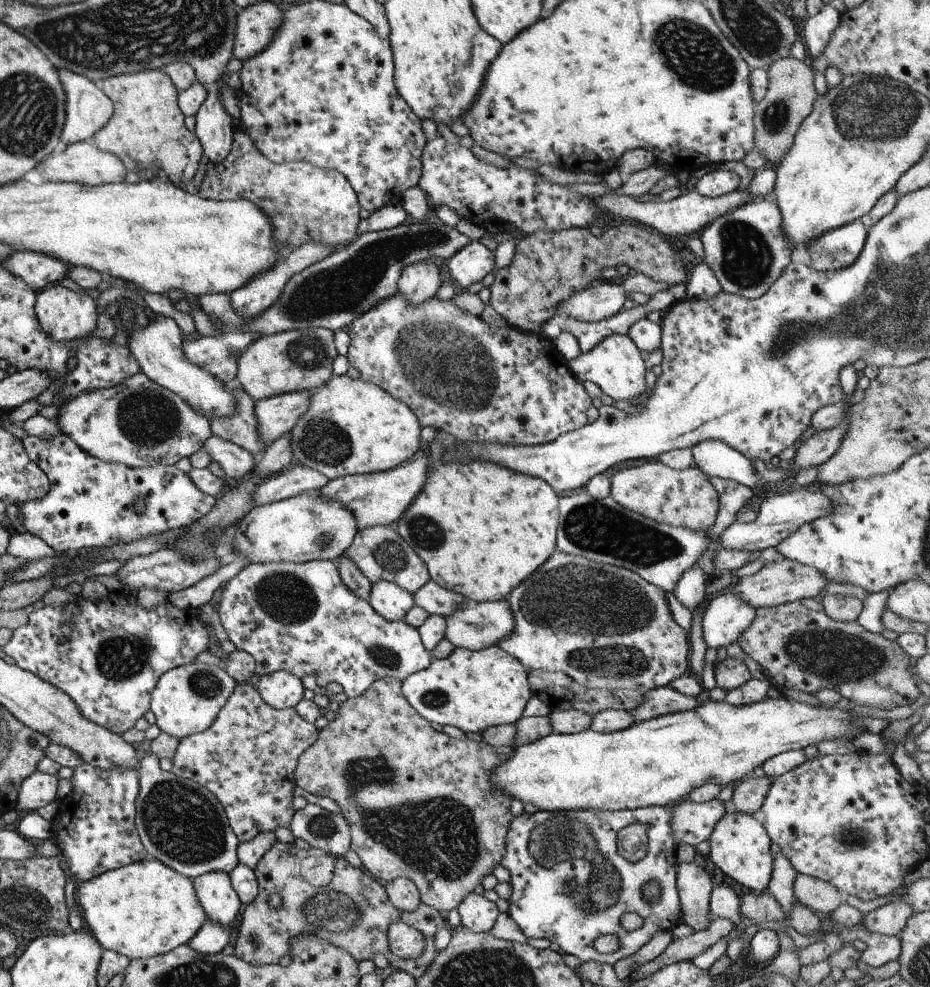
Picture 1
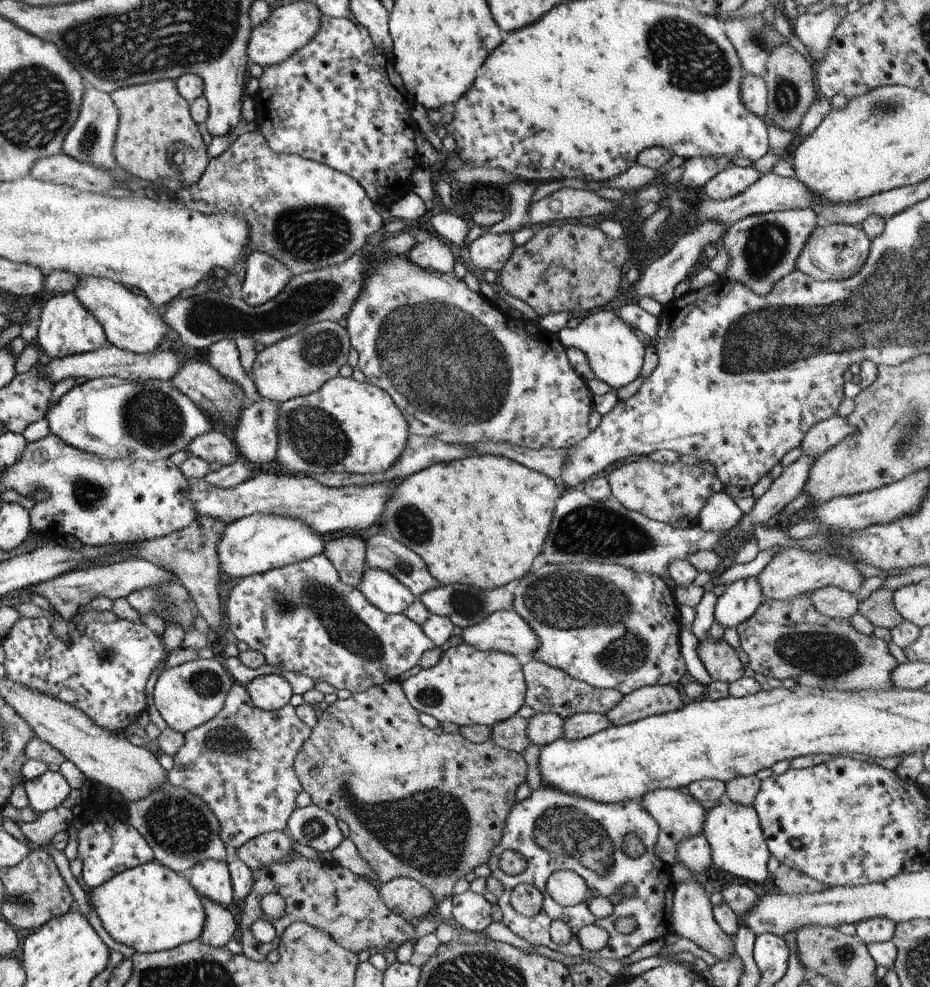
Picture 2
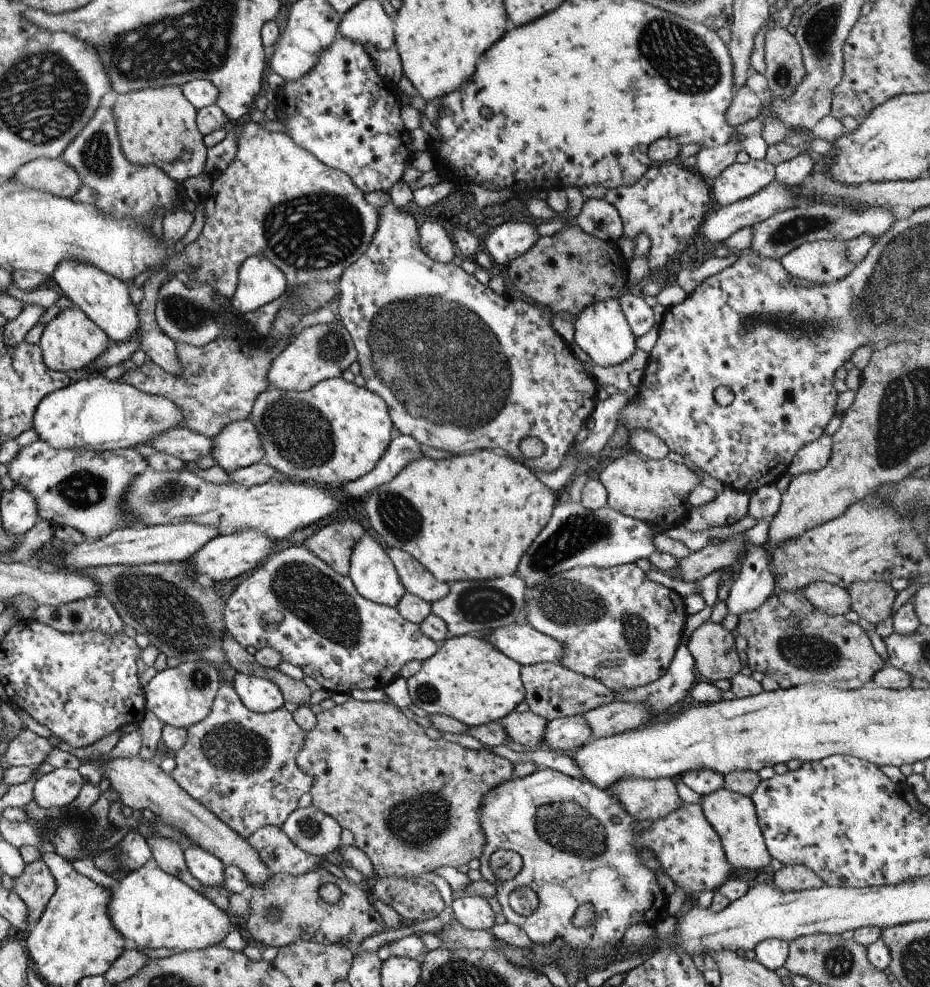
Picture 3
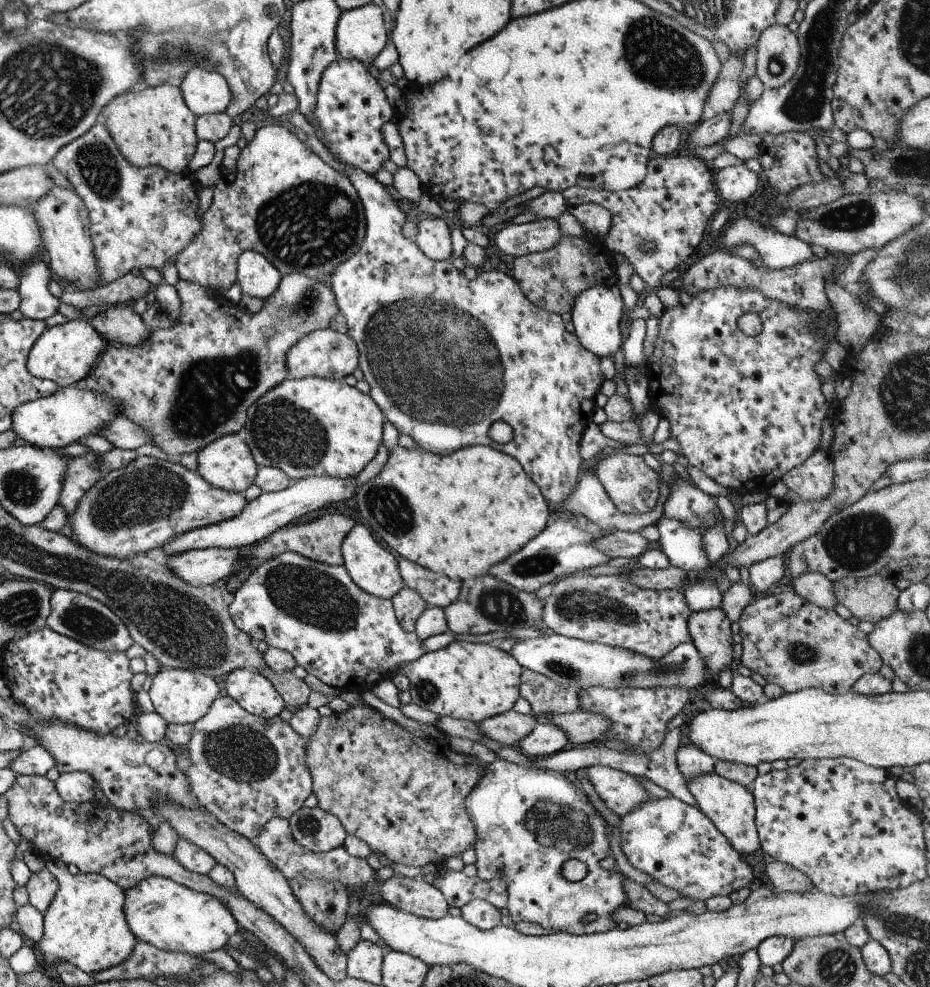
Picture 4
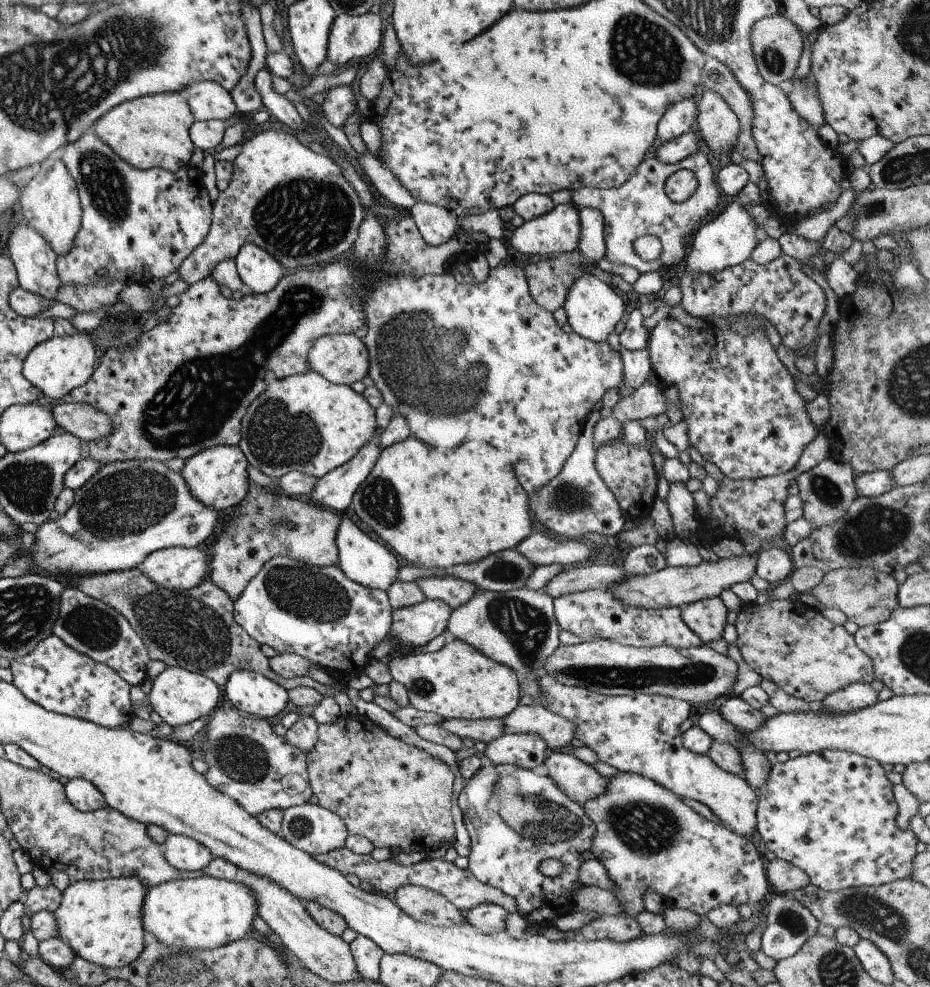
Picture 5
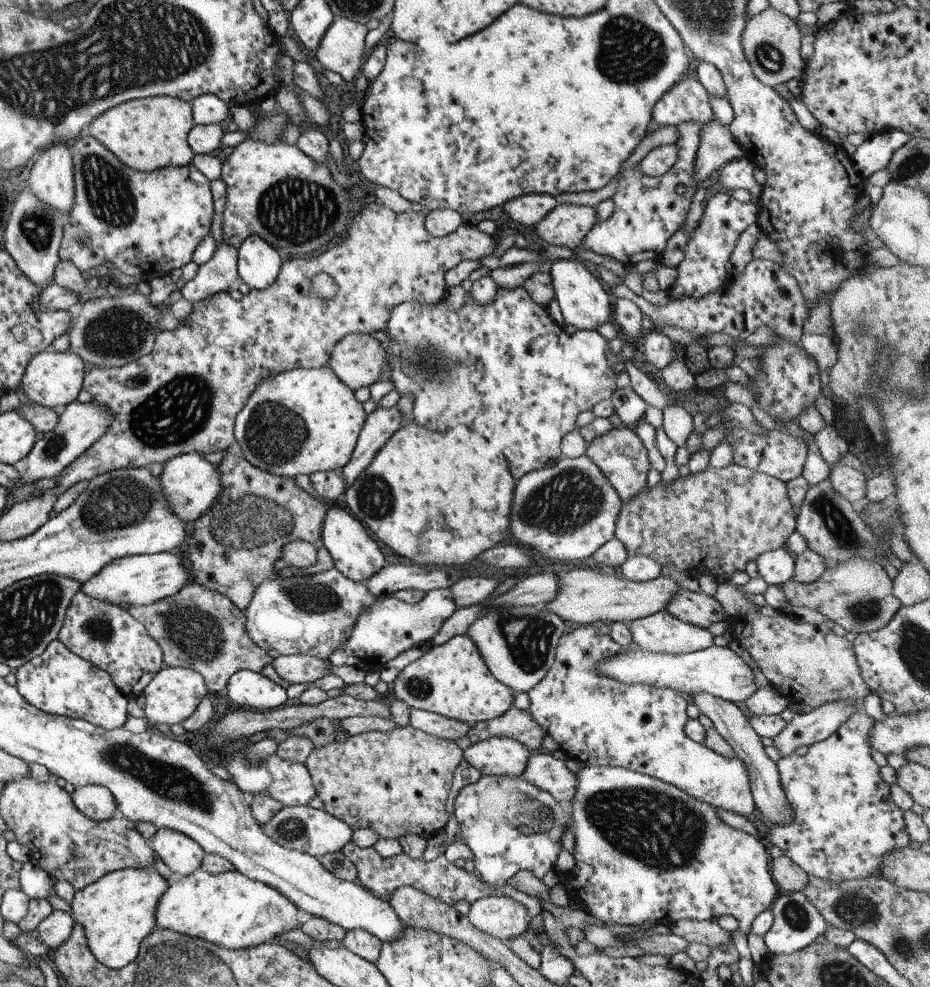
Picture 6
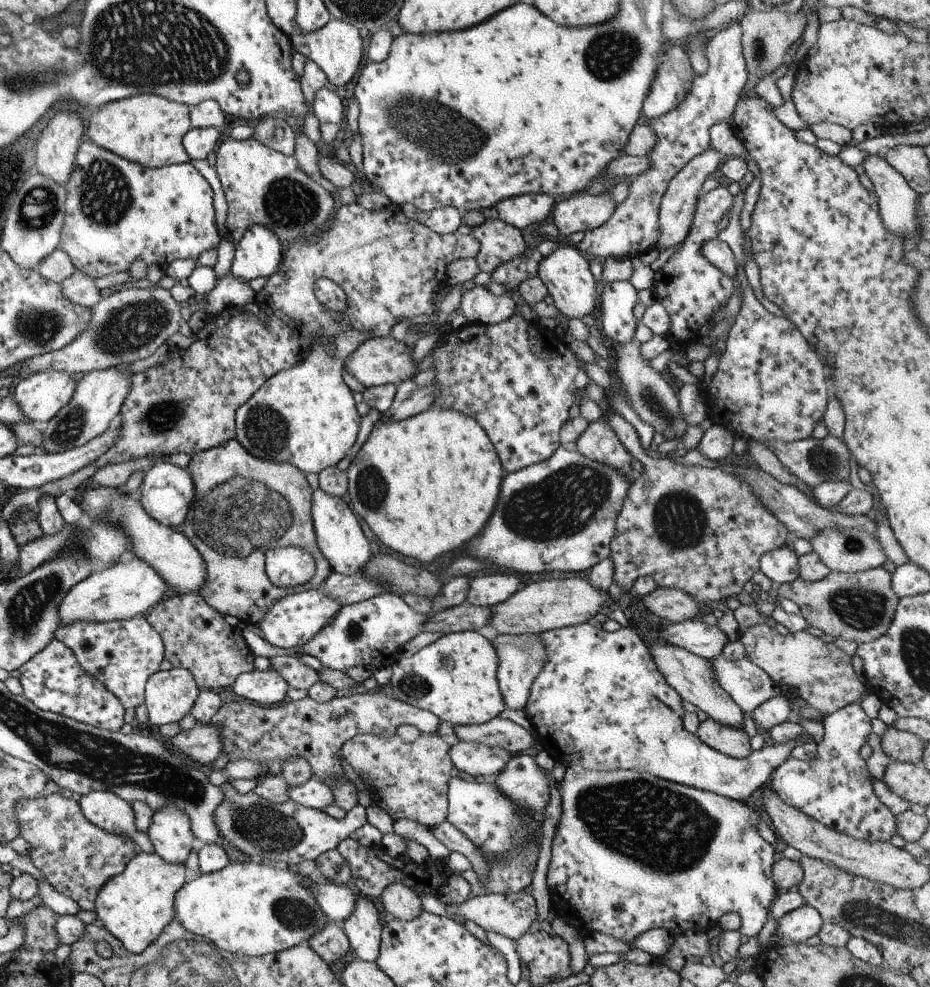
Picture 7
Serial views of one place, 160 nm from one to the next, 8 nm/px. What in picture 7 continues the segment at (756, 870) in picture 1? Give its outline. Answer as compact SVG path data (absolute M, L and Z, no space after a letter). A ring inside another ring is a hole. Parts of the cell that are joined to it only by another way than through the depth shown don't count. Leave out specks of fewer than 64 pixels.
M585 621L584 623L543 631L538 638L542 641L542 645L544 646L545 658L540 666L540 671L534 676L531 686L528 688L528 697L523 709L525 714L527 714L532 730L535 732L537 738L539 738L540 748L547 751L554 761L559 761L566 767L578 764L581 768L594 771L629 769L637 771L638 773L649 773L666 781L695 787L696 789L709 791L724 796L725 798L745 802L745 799L751 794L751 792L753 792L753 790L767 784L773 769L778 767L787 757L789 757L789 751L794 746L801 745L804 742L811 742L806 733L802 732L802 736L797 741L773 743L773 746L764 746L762 749L756 751L752 750L749 756L742 759L734 759L733 757L725 756L724 754L709 748L683 726L682 716L685 711L681 705L682 698L667 684L667 682L665 682L663 676L659 674L645 643L640 639L640 636L636 633L636 629L632 626L620 627L616 631L607 632L601 629L601 627L596 628L596 626L592 626Z

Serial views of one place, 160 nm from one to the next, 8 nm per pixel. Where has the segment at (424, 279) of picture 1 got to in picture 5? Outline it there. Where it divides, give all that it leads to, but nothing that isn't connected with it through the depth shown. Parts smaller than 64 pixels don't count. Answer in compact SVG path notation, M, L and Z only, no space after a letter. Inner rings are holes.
M416 202L408 211L421 238L431 246L446 243L458 229L455 211Z

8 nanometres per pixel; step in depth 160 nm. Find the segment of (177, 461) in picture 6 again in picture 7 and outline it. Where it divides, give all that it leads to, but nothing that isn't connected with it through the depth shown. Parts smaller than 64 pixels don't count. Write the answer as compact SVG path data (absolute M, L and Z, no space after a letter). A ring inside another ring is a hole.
M155 461L145 470L136 497L149 517L159 524L178 529L193 500L193 491L193 481L186 467L178 468L163 461Z

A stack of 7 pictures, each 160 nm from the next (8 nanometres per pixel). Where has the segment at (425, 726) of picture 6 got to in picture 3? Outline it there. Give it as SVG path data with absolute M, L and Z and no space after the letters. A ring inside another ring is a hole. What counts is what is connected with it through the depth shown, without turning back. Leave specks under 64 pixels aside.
M513 709L497 720L508 736L508 740L518 742L526 749L532 749L542 742L546 721L543 717L531 712L530 709L525 712L516 712Z

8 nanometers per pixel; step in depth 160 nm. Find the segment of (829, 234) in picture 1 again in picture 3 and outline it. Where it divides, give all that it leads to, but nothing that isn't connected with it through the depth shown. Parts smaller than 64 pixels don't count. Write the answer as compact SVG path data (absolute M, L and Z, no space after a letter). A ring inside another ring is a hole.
M836 241L803 243L778 258L788 274L827 285L854 267L844 258L845 244Z

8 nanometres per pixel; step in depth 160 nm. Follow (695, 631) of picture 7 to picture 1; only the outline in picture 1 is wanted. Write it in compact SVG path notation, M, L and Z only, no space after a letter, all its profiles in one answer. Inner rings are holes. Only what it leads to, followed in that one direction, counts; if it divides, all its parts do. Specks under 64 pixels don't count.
M554 551L537 570L534 570L511 590L509 601L507 602L514 618L514 627L512 633L506 639L501 639L496 644L501 650L515 657L524 668L529 668L531 671L533 669L559 671L571 677L577 684L589 688L589 690L631 689L642 694L645 694L648 690L668 685L683 673L689 672L690 644L686 641L684 630L671 617L671 612L665 599L665 591L645 582L633 571L590 561L577 555L568 555L567 553Z

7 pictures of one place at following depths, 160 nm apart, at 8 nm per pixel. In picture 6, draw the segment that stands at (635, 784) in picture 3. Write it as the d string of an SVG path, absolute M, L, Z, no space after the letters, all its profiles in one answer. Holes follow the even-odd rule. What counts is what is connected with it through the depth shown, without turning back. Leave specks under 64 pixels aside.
M531 752L520 776L539 790L550 794L556 801L572 799L574 774L567 770L563 761L553 758L549 752Z

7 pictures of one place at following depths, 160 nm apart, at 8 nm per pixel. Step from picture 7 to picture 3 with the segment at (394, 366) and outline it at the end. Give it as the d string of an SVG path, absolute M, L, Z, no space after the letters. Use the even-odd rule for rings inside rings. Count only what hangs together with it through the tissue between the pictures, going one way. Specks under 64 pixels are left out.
M339 321L305 327L296 334L271 361L266 377L269 386L282 391L306 391L323 379L340 377L356 360L350 334Z

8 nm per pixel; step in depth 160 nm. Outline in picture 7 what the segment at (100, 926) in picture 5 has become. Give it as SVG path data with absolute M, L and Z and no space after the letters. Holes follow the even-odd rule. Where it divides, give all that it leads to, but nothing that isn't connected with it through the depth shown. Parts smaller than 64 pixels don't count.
M137 850L124 866L123 872L112 876L94 898L97 921L119 941L127 953L141 953L151 944L163 927L174 918L174 896L185 883L184 867L161 860L154 852Z

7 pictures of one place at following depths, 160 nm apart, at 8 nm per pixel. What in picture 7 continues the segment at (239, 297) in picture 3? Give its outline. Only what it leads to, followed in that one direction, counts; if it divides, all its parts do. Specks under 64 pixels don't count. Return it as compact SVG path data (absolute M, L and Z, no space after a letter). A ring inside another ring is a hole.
M251 225L234 243L230 273L248 283L254 278L267 278L278 269L283 251L284 245L271 230Z

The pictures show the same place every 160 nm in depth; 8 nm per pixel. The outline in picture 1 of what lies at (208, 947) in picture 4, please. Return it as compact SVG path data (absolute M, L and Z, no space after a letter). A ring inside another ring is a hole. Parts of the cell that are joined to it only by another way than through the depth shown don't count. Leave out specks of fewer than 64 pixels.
M148 857L76 884L74 898L83 927L92 934L101 948L125 955L128 959L159 956L188 943L206 919L206 914L195 896L192 879Z

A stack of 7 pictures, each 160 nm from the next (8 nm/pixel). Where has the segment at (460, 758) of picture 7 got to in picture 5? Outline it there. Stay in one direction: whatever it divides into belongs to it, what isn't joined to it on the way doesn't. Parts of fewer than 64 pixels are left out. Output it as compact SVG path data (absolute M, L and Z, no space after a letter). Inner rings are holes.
M503 733L485 743L482 752L491 764L515 765L531 770L539 766L547 753L546 742L531 733Z

